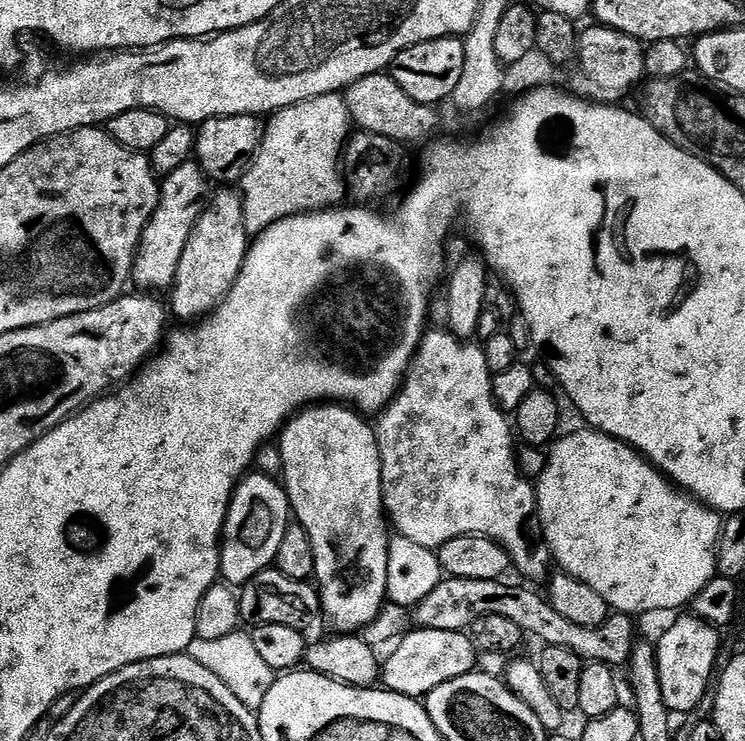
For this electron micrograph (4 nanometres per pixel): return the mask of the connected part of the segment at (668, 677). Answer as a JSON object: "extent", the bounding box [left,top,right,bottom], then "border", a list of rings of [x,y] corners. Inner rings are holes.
{"extent":[655,614,721,714],"border":[[[695,614],[684,615],[688,616],[674,621],[661,634],[660,644],[655,645],[662,698],[672,714],[687,714],[694,710],[706,691],[707,683],[714,679],[714,673],[717,671],[716,659],[720,656],[721,633],[705,620],[699,620]]]}

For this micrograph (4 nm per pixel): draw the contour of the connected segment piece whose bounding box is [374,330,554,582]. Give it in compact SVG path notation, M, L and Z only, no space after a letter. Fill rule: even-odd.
M447 330L425 331L416 351L416 357L412 359L412 365L405 372L400 387L396 389L396 395L385 406L384 411L379 413L377 420L380 421L375 421L374 424L382 462L384 511L391 527L399 535L418 542L420 546L439 550L447 540L453 540L459 536L484 536L496 544L501 544L507 550L511 567L515 571L517 568L528 579L525 581L536 582L532 580L540 579L543 581L553 571L551 568L554 568L552 551L549 550L548 544L544 540L544 531L540 528L540 518L536 515L536 489L533 481L521 472L518 463L518 448L517 445L512 445L512 440L514 441L513 425L510 423L509 417L497 408L496 400L492 396L493 375L494 373L486 366L486 354L479 343L460 340Z

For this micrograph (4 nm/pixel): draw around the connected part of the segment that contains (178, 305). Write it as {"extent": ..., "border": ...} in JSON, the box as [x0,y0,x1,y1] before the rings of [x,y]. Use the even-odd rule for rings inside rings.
{"extent":[170,191,250,322],"border":[[[220,191],[224,192],[205,203],[186,242],[186,250],[182,250],[182,258],[178,258],[176,279],[170,289],[170,312],[180,322],[196,322],[216,311],[230,294],[250,247],[250,234],[244,225],[244,203],[239,191]]]}

